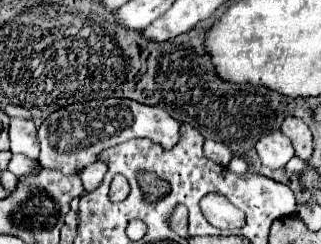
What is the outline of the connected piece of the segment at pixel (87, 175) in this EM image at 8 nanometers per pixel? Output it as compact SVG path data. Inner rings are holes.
M98 161L98 163L88 165L88 167L80 173L80 179L82 179L82 183L84 183L84 189L86 189L88 193L94 191L94 189L100 185L100 181L104 179L106 171L108 171L108 165L106 165L104 161Z

